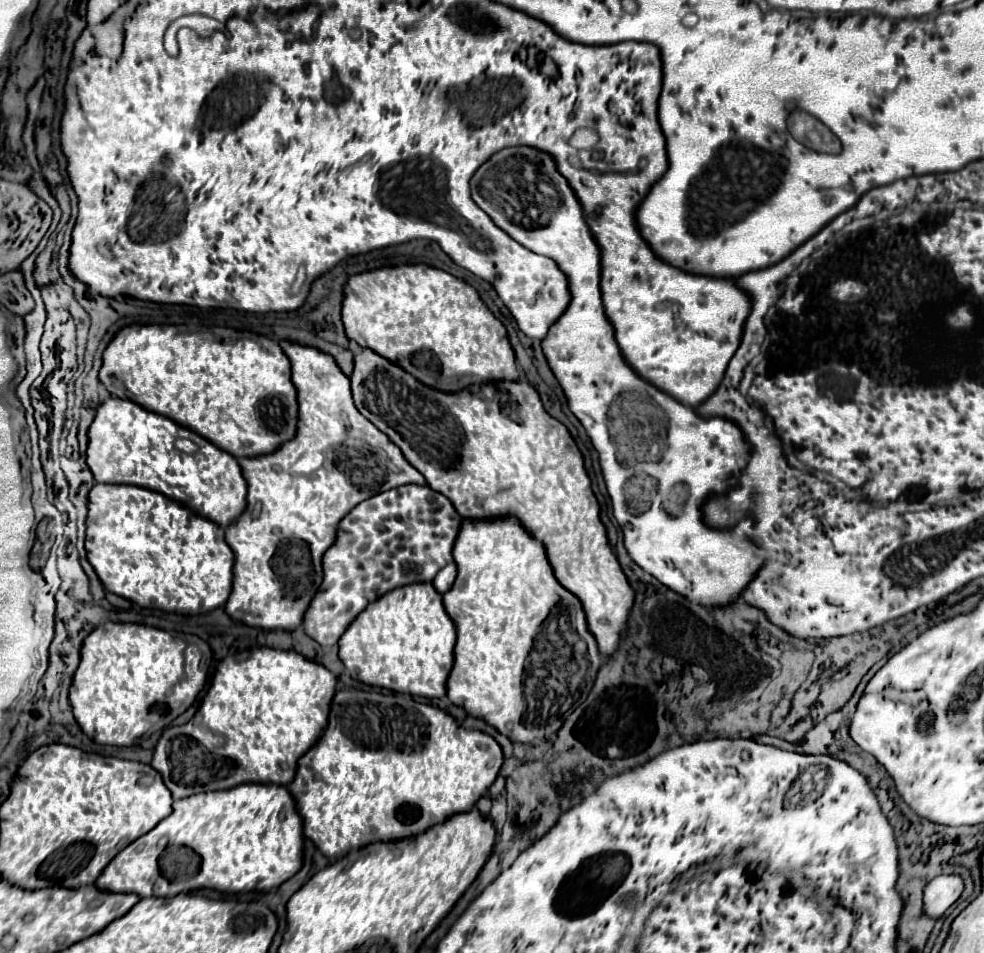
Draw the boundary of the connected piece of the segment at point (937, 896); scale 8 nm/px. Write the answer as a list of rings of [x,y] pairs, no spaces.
[[[939,875],[927,883],[923,891],[923,911],[929,917],[941,917],[949,905],[953,905],[963,891],[963,881],[957,875]]]

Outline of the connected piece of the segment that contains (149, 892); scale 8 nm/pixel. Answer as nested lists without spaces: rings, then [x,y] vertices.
[[[245,783],[227,791],[197,793],[173,803],[173,813],[149,833],[125,847],[95,881],[97,889],[111,893],[135,893],[139,897],[175,897],[191,889],[215,889],[223,893],[271,891],[301,869],[303,825],[295,801],[283,785]]]

